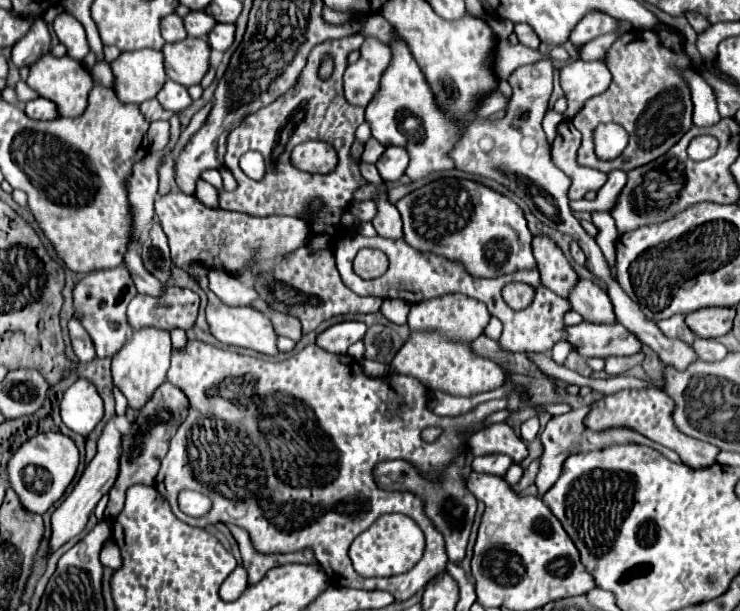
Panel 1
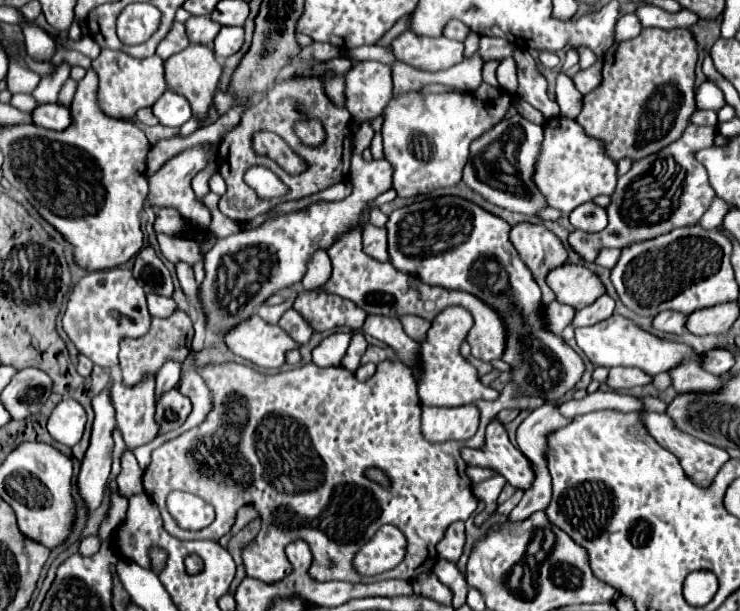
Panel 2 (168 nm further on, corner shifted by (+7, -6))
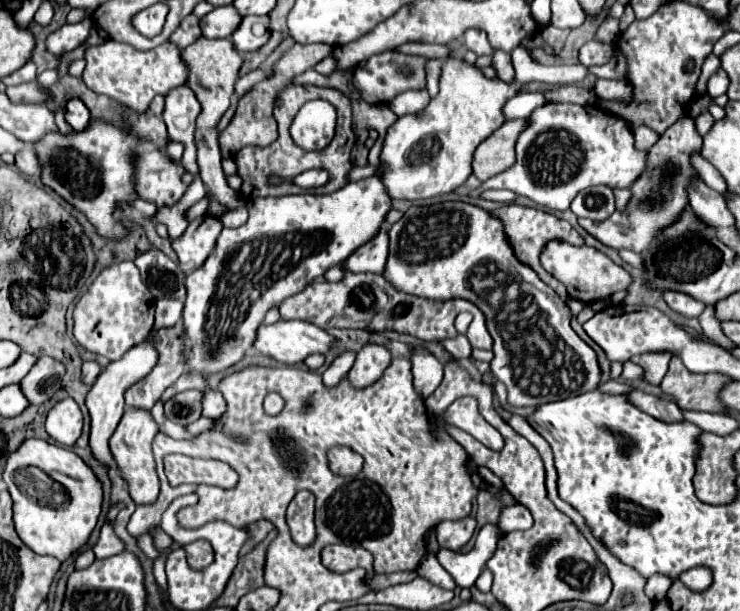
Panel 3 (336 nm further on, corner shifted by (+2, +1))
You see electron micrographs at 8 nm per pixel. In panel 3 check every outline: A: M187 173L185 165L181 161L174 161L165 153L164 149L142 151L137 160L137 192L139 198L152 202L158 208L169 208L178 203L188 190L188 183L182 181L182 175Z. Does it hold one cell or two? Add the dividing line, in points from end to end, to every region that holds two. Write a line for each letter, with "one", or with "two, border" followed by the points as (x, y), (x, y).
A: one

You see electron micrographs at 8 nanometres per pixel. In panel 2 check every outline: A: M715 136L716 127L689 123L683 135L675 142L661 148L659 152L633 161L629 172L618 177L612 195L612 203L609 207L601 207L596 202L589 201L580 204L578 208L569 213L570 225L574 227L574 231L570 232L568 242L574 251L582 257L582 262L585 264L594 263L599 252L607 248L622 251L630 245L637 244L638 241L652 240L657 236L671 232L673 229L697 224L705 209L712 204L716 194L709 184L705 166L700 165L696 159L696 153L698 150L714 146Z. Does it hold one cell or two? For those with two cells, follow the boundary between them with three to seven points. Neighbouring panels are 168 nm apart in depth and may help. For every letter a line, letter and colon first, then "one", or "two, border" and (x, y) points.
A: two, border (606, 207), (607, 222), (602, 229), (596, 232), (574, 229)

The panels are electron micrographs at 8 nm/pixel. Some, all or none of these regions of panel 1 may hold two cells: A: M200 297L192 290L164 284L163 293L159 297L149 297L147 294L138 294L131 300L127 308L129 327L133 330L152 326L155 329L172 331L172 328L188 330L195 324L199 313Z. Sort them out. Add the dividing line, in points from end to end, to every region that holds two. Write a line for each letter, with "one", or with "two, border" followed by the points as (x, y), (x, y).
A: one

